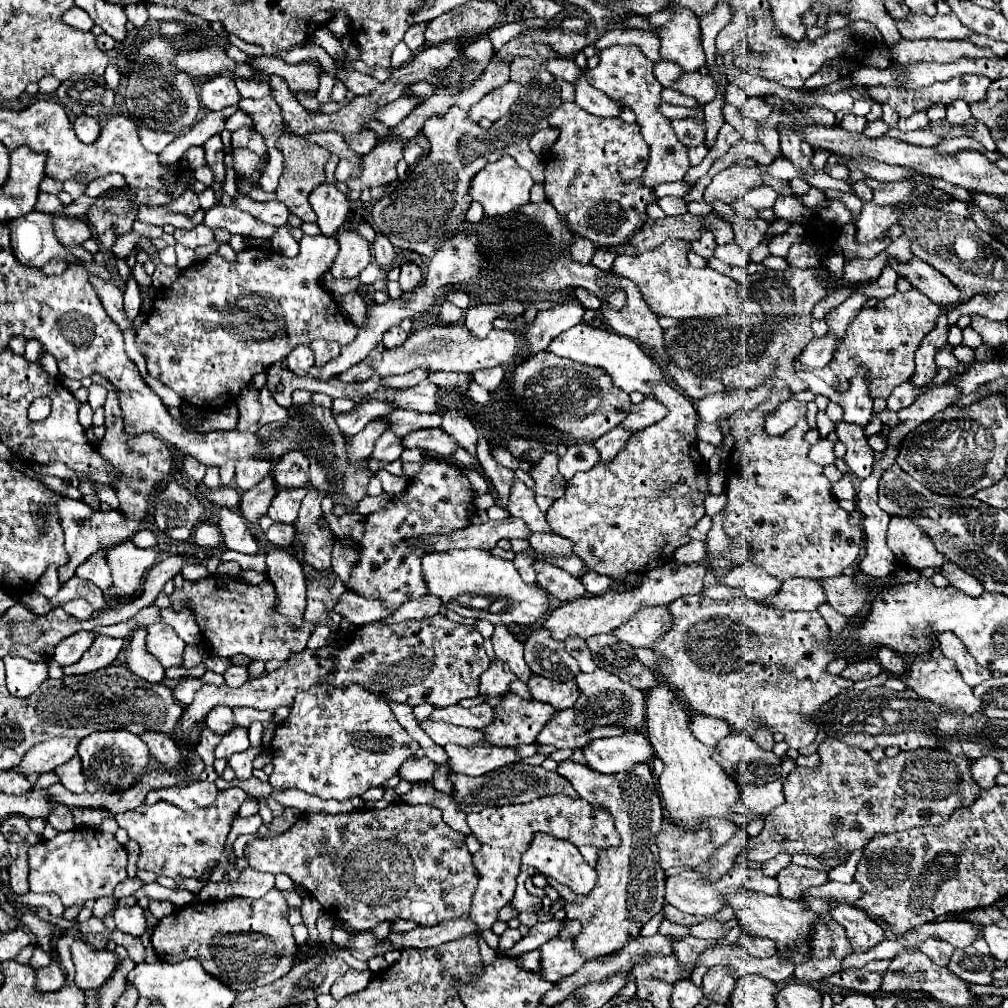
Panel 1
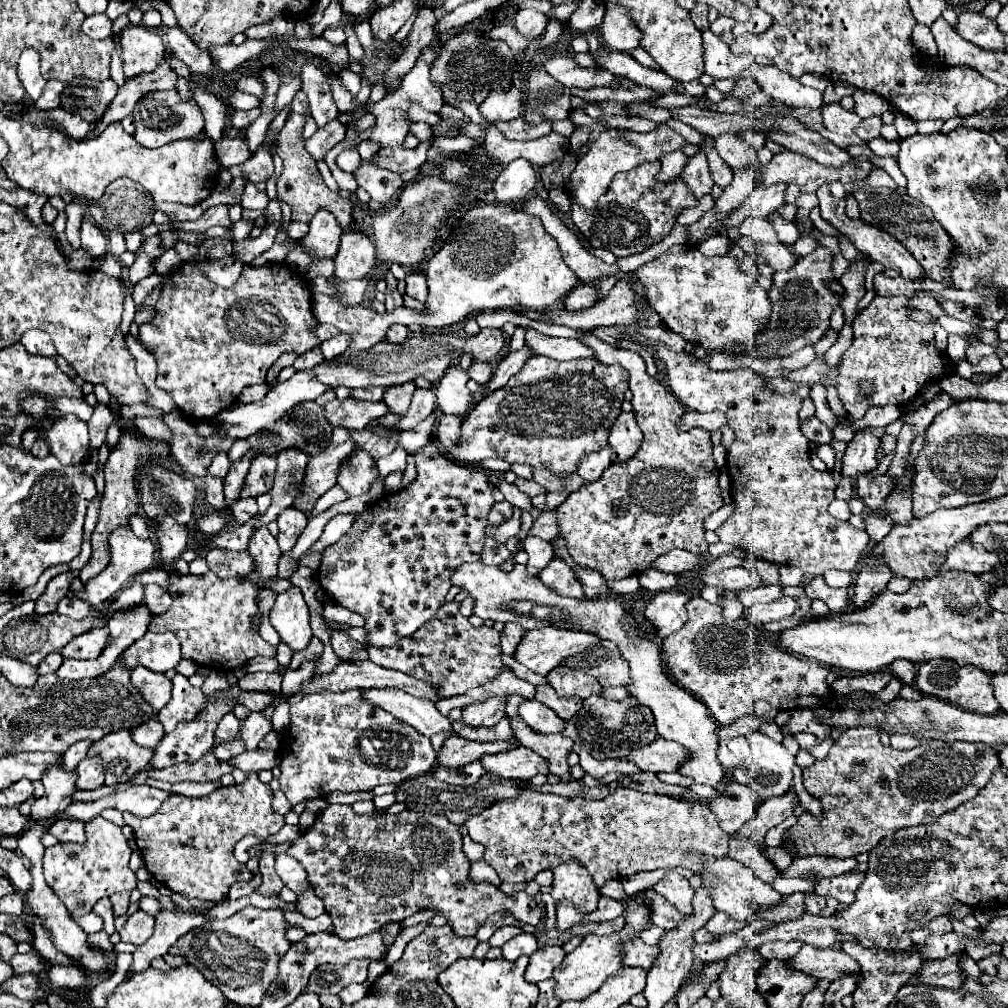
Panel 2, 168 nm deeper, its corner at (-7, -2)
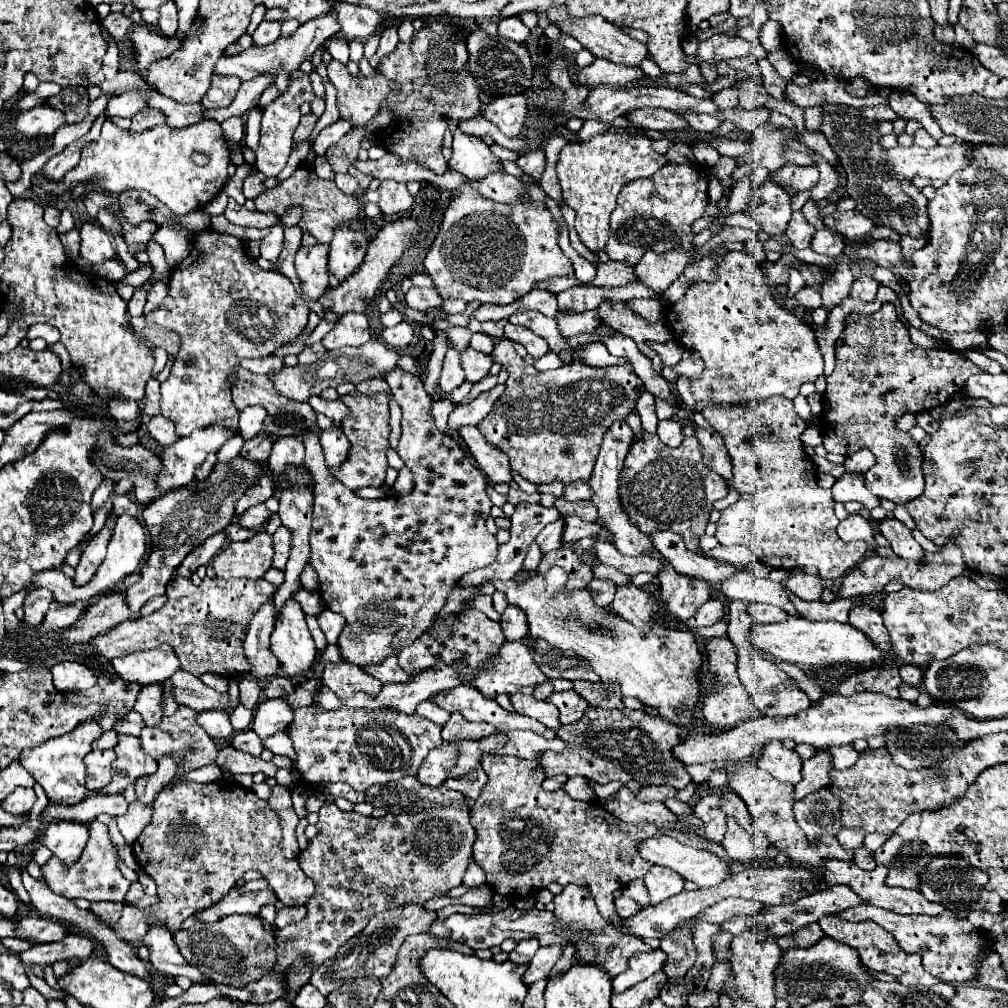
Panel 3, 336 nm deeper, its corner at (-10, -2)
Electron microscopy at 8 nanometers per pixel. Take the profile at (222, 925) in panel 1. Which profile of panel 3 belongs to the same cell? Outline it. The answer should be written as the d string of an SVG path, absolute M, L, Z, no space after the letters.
M230 915L210 925L206 925L204 921L196 921L194 927L180 929L174 935L174 941L180 947L182 957L190 965L202 969L202 973L216 983L244 987L246 983L258 981L258 977L266 975L276 961L274 933L264 931L260 919L254 915Z

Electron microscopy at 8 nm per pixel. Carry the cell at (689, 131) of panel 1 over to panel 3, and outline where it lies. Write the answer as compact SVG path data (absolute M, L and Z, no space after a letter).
M602 133L580 145L566 145L558 159L558 179L562 185L562 197L576 211L576 233L580 241L592 251L600 253L610 237L610 213L616 209L616 197L620 189L640 177L654 175L666 159L650 147L648 137Z

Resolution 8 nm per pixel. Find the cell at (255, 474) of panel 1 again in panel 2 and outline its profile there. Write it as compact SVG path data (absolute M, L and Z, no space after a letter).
M255 455L251 459L251 469L247 471L241 497L259 497L271 491L273 477L275 477L275 457Z

